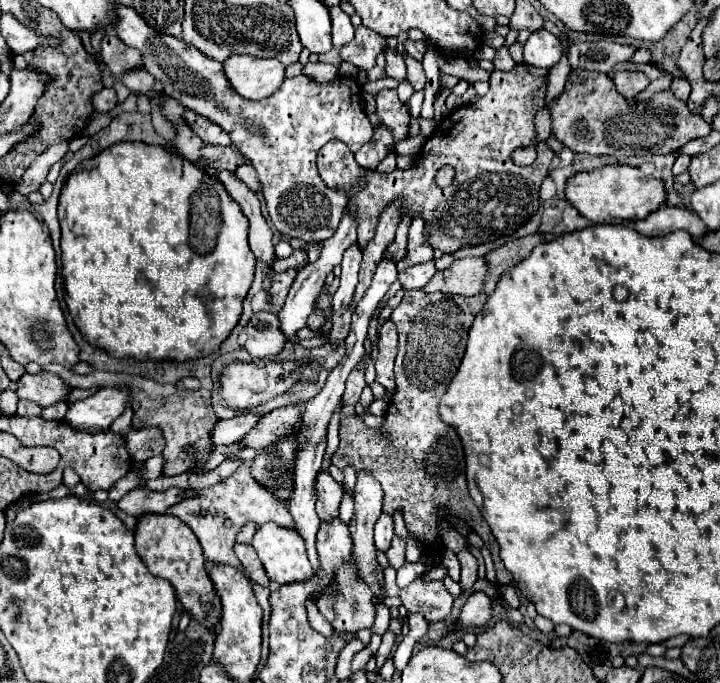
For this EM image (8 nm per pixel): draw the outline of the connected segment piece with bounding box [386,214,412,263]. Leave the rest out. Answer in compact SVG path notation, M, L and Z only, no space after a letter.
M409 214L402 217L402 221L399 223L396 231L394 241L387 247L386 255L392 259L395 263L399 262L405 257L406 247L408 243L408 231L412 222L412 218Z

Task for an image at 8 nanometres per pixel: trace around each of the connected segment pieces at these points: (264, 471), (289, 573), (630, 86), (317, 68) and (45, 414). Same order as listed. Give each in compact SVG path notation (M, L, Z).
M293 440L273 444L273 448L259 452L253 460L251 472L257 482L273 488L279 500L289 500L293 490L293 472L289 472L289 464L293 464Z
M267 522L257 528L251 546L255 548L261 564L265 566L269 580L279 586L293 584L293 582L307 582L313 576L313 568L309 564L309 558L305 552L305 540L297 530L287 530L283 526Z
M617 72L613 76L613 82L615 82L621 96L633 98L635 94L639 94L641 90L647 88L649 78L643 72Z
M317 62L317 64L307 64L303 68L303 74L313 78L315 82L331 82L339 76L339 68L333 66L333 64L323 64L323 62Z
M57 402L57 404L49 406L49 408L45 408L41 412L41 418L45 418L45 420L63 420L63 416L67 414L67 408L69 408L67 402Z

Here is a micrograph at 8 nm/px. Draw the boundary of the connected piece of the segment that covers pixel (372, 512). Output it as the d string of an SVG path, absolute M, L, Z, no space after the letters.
M367 470L357 472L355 484L355 512L349 522L349 532L353 538L353 560L361 568L361 576L369 588L373 588L373 602L379 598L379 586L375 578L375 544L373 544L373 526L381 514L383 488L375 476Z

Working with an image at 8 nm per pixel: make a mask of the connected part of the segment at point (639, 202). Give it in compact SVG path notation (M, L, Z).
M603 166L591 172L579 172L567 180L565 198L593 224L615 220L637 220L655 212L665 202L663 182L639 172L633 166Z

